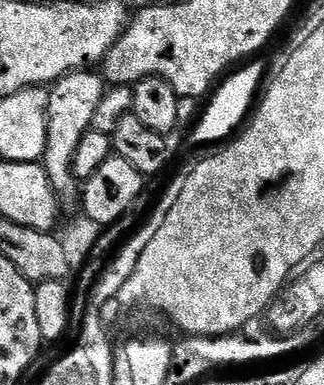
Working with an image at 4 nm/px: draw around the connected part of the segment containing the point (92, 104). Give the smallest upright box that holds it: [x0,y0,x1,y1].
[43,68,107,200]

